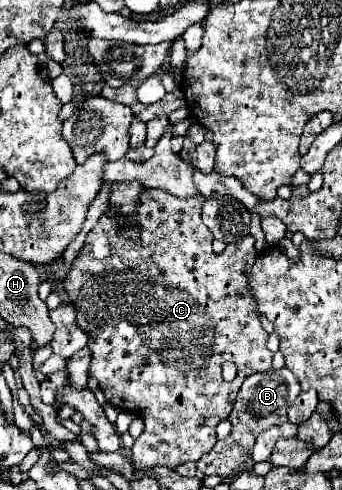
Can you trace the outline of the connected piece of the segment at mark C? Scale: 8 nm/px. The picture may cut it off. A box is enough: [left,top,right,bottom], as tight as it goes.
[64,189,272,469]

